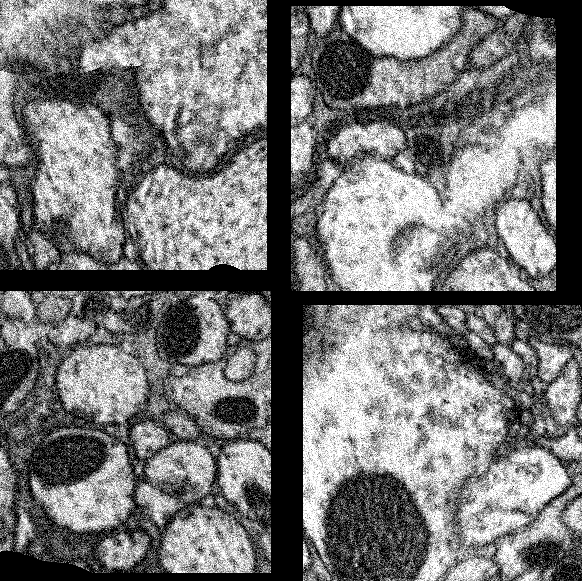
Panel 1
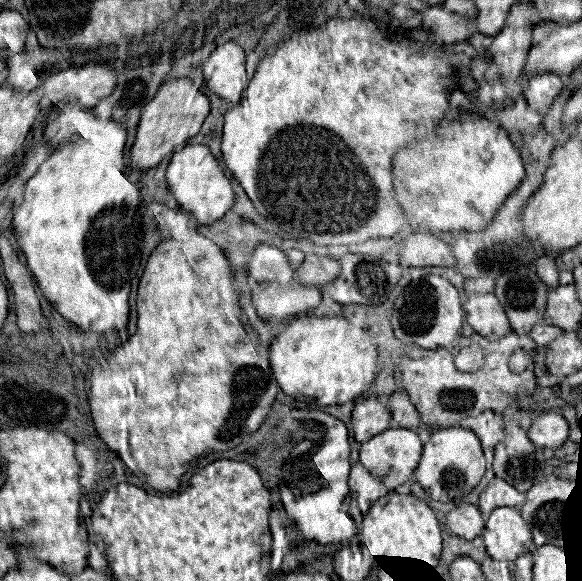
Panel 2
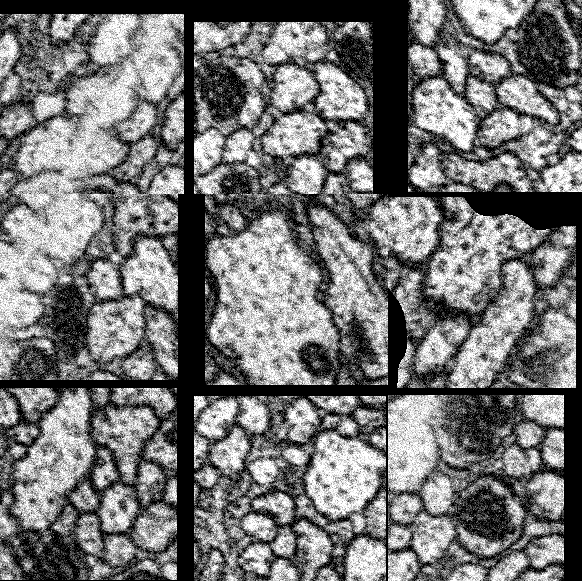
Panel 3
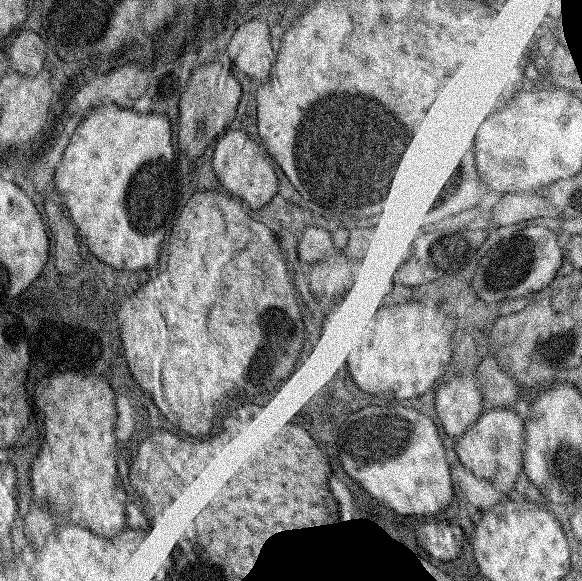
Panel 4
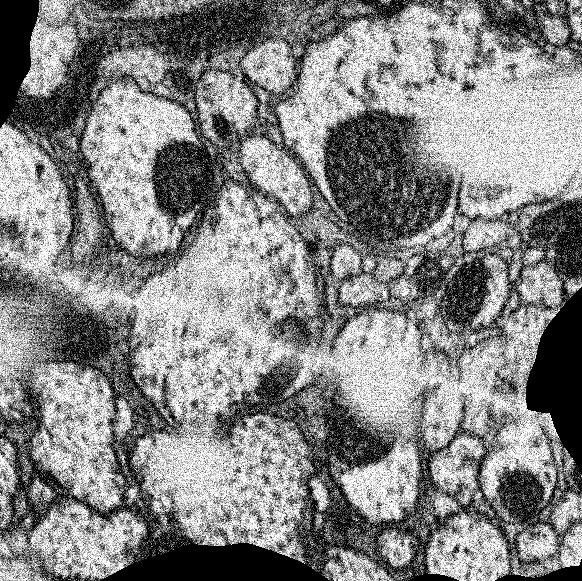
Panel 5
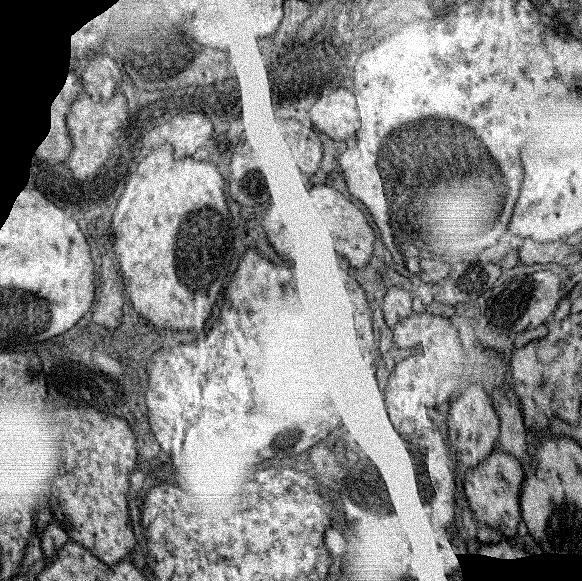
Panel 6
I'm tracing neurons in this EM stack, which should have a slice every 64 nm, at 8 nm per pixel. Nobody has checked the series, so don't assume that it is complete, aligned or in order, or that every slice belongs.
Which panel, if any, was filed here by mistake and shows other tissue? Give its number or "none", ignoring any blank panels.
3

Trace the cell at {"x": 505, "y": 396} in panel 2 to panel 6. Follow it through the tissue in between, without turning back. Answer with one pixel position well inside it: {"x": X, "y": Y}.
{"x": 581, "y": 349}

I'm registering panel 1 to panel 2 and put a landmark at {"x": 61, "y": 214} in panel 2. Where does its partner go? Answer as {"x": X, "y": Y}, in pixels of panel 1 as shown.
{"x": 368, "y": 218}

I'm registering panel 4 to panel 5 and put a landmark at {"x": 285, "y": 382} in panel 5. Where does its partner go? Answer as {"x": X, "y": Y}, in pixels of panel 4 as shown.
{"x": 264, "y": 371}

